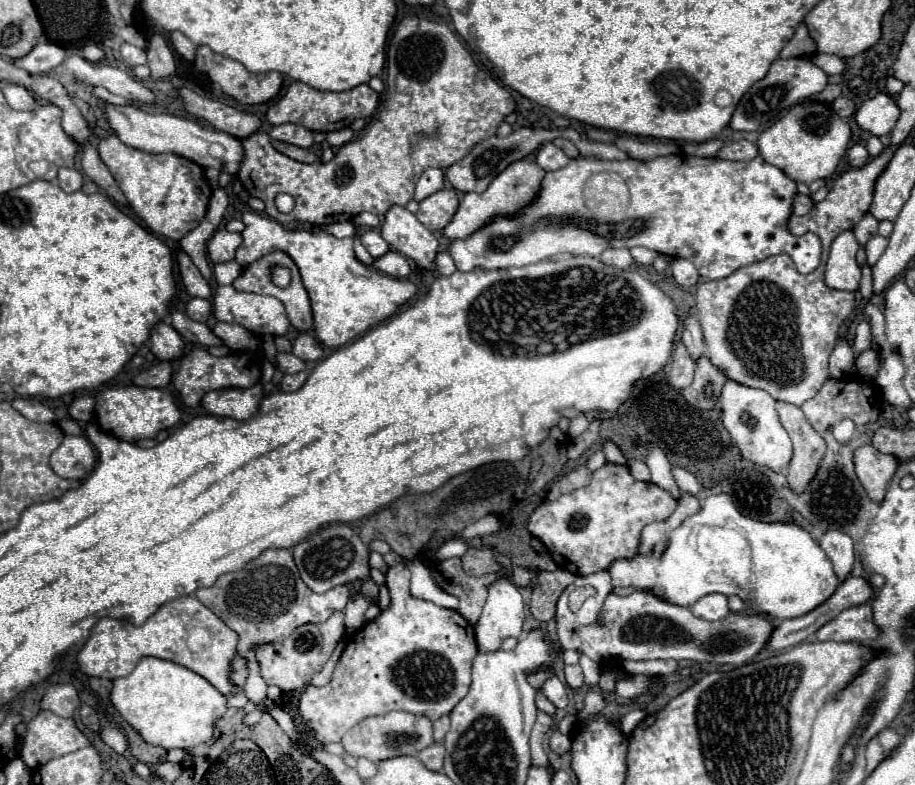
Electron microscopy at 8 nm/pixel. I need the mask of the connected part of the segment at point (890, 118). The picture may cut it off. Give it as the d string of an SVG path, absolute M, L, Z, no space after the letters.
M877 94L859 106L854 118L861 130L874 136L885 136L893 130L899 118L899 108L889 94Z

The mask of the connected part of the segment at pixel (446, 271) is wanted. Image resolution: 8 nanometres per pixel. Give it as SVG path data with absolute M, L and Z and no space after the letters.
M437 252L437 256L435 256L435 266L437 266L437 272L441 274L441 276L451 276L457 268L455 268L455 264L453 264L453 258L447 254L447 252Z

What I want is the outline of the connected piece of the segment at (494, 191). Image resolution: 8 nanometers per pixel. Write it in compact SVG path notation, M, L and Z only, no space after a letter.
M519 160L519 162L513 162L509 164L509 168L505 168L491 184L485 192L481 194L475 194L475 192L469 192L463 196L461 204L459 204L459 210L457 214L453 216L453 220L449 222L449 226L443 230L445 238L449 240L455 240L455 238L467 238L469 234L473 234L475 230L479 230L481 226L485 226L493 216L499 216L499 214L515 214L519 208L531 204L531 200L535 198L537 190L539 190L539 184L541 184L541 178L545 176L545 170L541 170L535 162L527 162L527 160Z

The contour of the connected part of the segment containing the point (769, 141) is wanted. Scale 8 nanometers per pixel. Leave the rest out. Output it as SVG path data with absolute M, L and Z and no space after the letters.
M805 100L795 104L781 120L761 132L757 140L759 154L765 162L781 168L795 182L811 184L819 178L829 178L843 158L851 140L851 128L827 104Z

